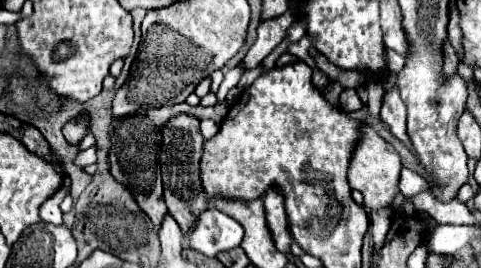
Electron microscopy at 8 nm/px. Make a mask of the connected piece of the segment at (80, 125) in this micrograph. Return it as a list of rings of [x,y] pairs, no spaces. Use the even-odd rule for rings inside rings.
[[[80,113],[78,117],[70,119],[70,121],[64,125],[62,133],[64,133],[64,137],[66,137],[68,143],[78,145],[78,143],[82,141],[82,137],[88,133],[88,129],[90,129],[90,115],[88,115],[88,113]]]

